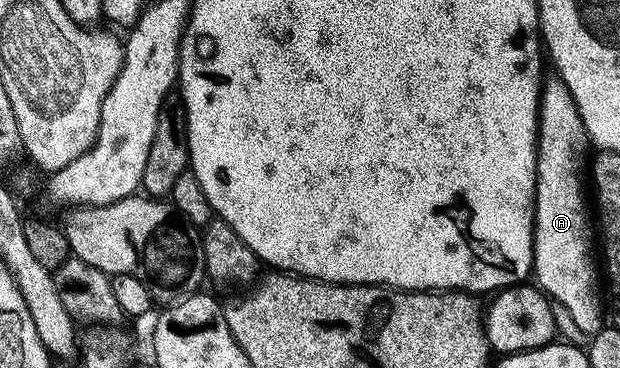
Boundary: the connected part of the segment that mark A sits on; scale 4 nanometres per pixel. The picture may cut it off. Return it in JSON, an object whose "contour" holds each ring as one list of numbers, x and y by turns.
{"contour":[[559,79,545,80,544,88,540,90,540,123,537,126,535,243,532,273,537,286,555,304,560,303,568,311,575,327,586,337,593,337,604,328,604,322,596,293,596,277,586,229,586,207,582,195,582,171,584,169,585,172,588,163,585,155,587,149,590,149,588,132,570,91]]}

